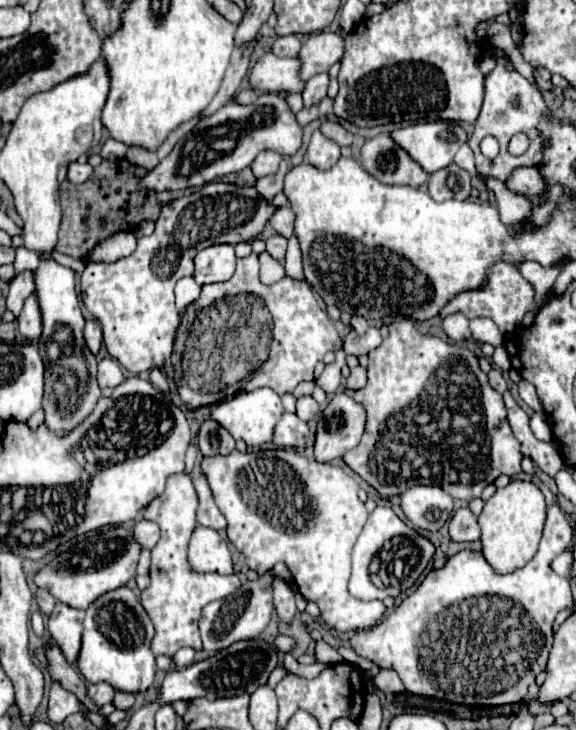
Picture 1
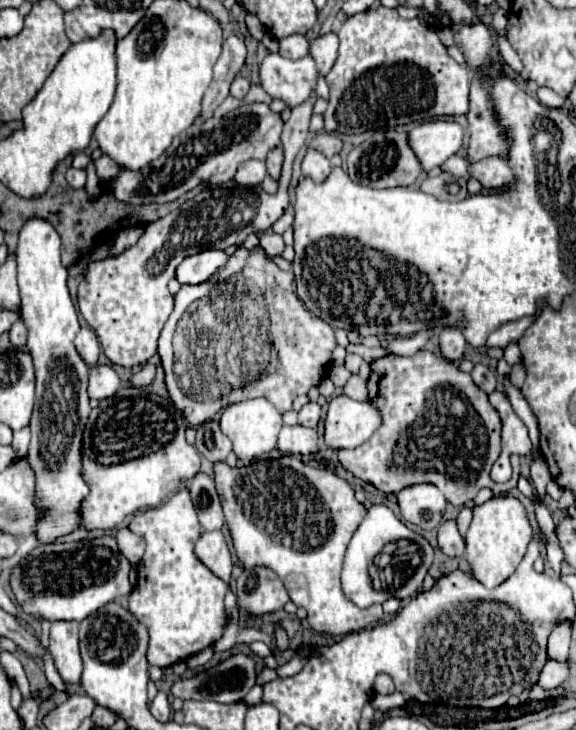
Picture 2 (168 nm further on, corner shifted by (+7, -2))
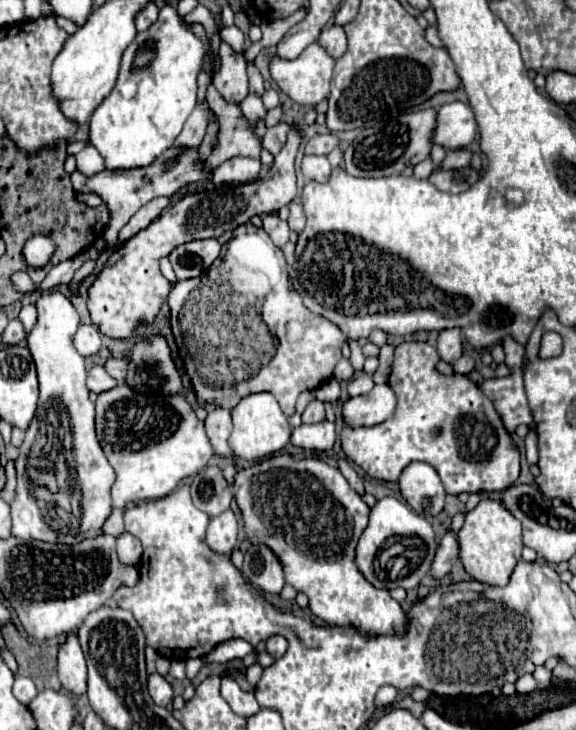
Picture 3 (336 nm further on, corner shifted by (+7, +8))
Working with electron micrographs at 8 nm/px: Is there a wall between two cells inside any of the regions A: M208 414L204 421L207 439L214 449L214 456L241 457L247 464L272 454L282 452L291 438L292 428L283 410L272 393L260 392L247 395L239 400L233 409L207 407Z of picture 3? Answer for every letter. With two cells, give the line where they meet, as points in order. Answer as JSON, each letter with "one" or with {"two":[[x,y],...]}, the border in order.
{"A":{"two":[[230,410],[231,429],[227,441],[233,455]]}}

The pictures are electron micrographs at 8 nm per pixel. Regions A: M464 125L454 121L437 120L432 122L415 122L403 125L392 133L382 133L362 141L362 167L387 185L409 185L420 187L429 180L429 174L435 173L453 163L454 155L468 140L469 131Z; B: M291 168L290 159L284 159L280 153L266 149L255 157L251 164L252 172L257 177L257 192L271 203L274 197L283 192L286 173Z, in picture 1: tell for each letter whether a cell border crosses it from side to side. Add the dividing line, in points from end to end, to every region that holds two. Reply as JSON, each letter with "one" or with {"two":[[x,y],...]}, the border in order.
{"A":{"two":[[390,134],[389,136],[428,174]]},"B":{"two":[[284,159],[273,173],[257,179]]}}

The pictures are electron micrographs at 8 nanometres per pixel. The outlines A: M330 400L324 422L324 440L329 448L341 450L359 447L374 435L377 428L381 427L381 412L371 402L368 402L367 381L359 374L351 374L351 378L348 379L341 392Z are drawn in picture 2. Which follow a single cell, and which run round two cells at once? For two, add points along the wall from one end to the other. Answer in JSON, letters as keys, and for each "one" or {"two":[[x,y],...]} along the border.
{"A":{"two":[[339,392],[355,400],[367,402]]}}

